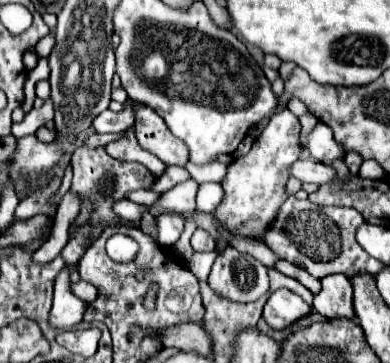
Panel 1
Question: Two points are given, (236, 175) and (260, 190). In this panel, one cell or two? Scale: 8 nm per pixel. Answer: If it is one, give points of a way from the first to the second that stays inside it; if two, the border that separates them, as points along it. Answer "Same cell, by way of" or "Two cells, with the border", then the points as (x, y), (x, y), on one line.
Same cell, by way of (246, 187)

